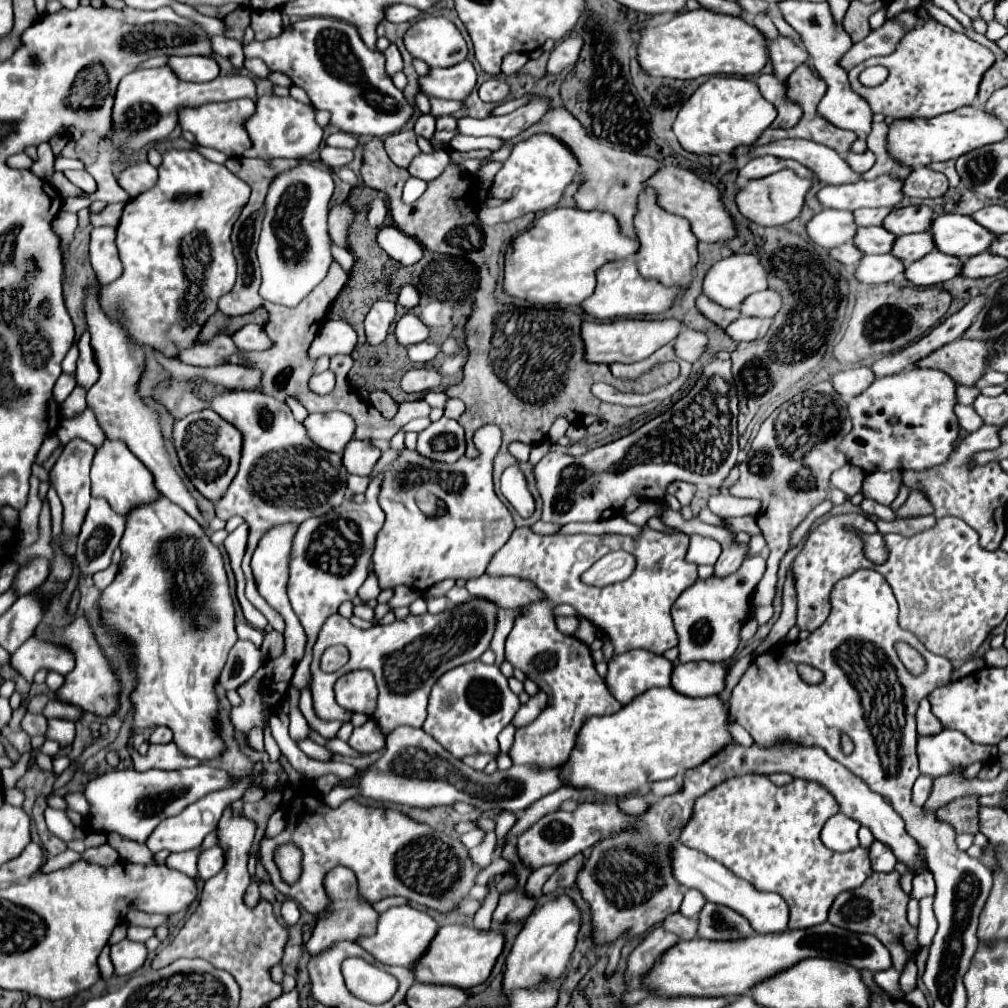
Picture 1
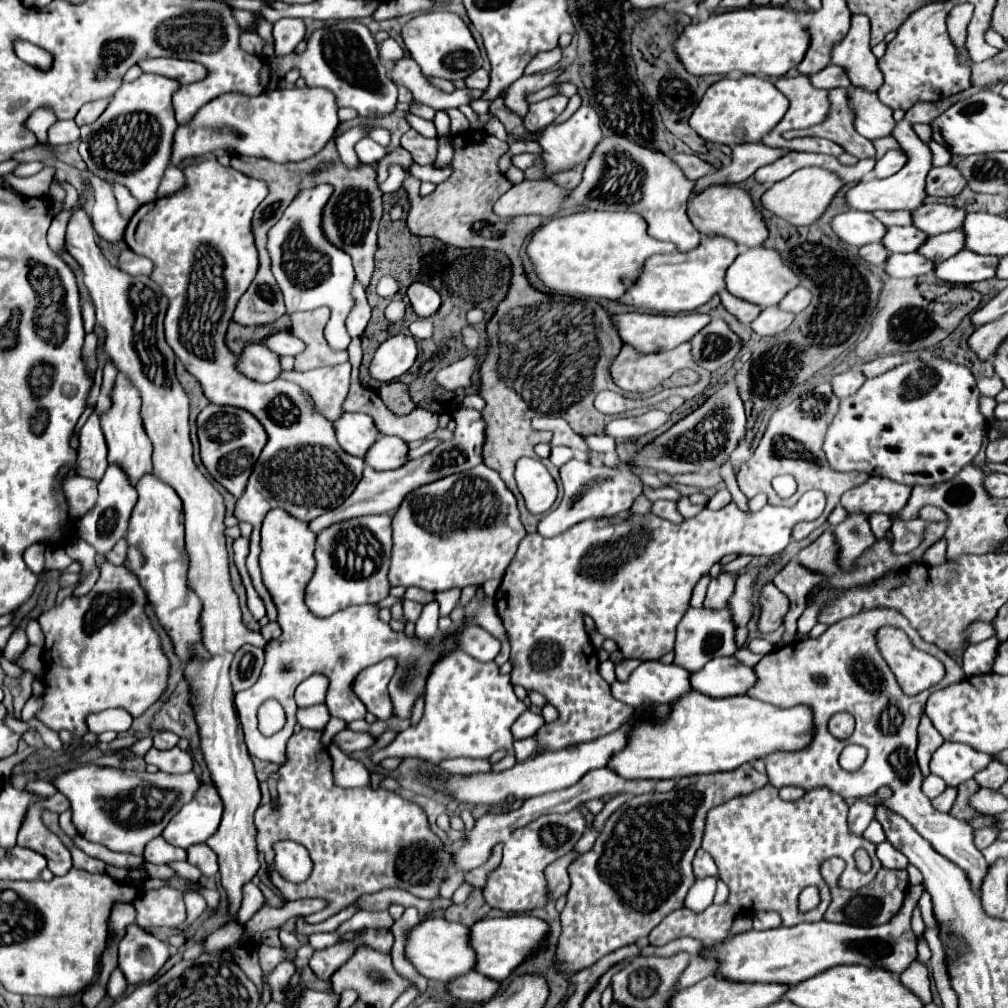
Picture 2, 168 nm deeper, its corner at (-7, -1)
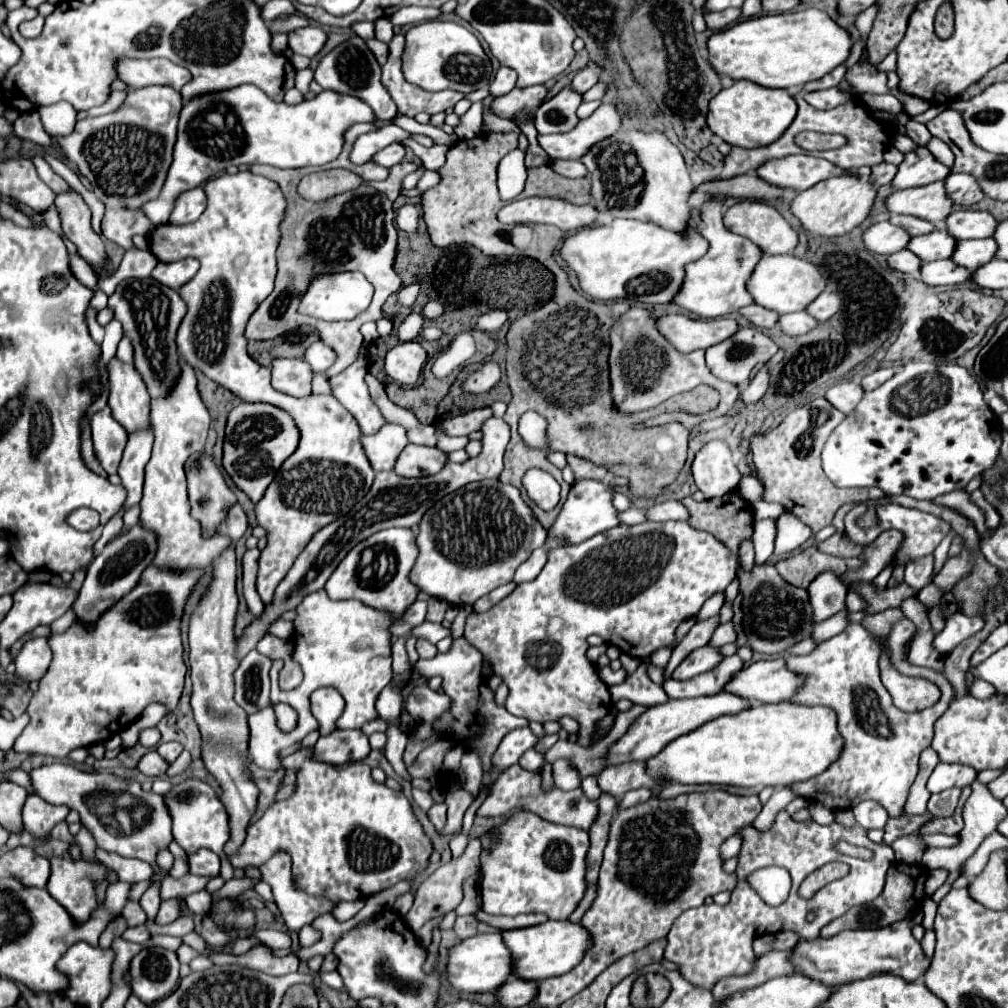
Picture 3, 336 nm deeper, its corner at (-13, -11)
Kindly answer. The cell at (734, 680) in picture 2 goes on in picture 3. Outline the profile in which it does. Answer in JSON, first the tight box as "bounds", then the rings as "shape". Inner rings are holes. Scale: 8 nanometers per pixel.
{"bounds":[725,657,805,703],"shape":[[[777,657],[741,669],[725,685],[725,691],[745,699],[755,699],[755,703],[783,703],[789,701],[803,683],[805,675],[795,675],[789,671],[785,659]]]}

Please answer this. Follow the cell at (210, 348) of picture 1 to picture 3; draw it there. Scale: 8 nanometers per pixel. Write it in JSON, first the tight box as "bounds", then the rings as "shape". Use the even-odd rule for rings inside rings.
{"bounds":[271,359,313,397],"shape":[[[275,359],[271,371],[273,371],[271,381],[273,389],[293,397],[311,395],[313,371],[305,359]]]}

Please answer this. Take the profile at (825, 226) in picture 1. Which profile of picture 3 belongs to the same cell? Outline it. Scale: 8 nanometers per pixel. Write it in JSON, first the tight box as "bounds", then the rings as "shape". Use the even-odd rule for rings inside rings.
{"bounds":[863,221,911,255],"shape":[[[881,221],[871,225],[865,231],[863,239],[869,251],[881,253],[881,255],[893,255],[895,251],[903,251],[907,247],[907,243],[911,241],[911,235],[907,235],[907,231],[903,231],[901,227],[895,227],[889,221]]]}

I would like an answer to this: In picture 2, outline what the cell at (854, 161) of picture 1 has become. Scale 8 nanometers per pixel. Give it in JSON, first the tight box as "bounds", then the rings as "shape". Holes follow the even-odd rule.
{"bounds":[873,151,907,177],"shape":[[[887,151],[881,159],[877,159],[875,163],[875,169],[873,169],[873,175],[875,177],[889,177],[893,173],[897,173],[903,165],[905,165],[907,157],[903,151]]]}

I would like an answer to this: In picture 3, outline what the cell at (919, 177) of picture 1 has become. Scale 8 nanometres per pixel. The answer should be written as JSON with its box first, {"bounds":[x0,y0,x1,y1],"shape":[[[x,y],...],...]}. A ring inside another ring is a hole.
{"bounds":[945,173,985,207],"shape":[[[951,173],[945,179],[945,187],[947,187],[947,195],[955,201],[955,205],[963,205],[963,207],[979,203],[985,197],[977,179],[969,173]]]}

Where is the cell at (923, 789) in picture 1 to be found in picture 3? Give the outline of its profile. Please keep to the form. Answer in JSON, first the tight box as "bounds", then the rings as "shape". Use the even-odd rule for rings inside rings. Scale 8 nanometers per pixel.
{"bounds":[927,789,961,817],"shape":[[[947,789],[947,791],[943,791],[943,793],[931,795],[929,805],[927,805],[929,813],[931,813],[933,817],[951,817],[951,815],[955,813],[959,795],[961,795],[961,789]]]}

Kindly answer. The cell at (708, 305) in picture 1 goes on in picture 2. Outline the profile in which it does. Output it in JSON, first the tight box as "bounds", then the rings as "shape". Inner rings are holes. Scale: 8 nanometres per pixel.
{"bounds":[719,291,761,325],"shape":[[[721,291],[719,297],[721,297],[721,305],[723,305],[731,315],[735,315],[735,317],[739,319],[739,323],[743,323],[743,325],[751,323],[751,321],[761,313],[761,309],[759,309],[757,305],[747,303],[747,301],[741,301],[741,299],[733,297],[731,293]]]}

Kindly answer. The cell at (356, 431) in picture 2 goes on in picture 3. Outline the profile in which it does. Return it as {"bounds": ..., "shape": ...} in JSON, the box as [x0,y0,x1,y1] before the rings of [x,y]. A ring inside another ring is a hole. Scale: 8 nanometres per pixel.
{"bounds":[361,423,407,471],"shape":[[[387,423],[375,435],[361,437],[361,445],[375,471],[391,471],[395,467],[395,459],[399,457],[403,447],[407,447],[407,443],[407,431],[395,423]]]}

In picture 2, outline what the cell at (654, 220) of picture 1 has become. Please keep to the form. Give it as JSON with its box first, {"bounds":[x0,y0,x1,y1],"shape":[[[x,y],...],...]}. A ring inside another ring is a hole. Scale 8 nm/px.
{"bounds":[569,137,703,253],"shape":[[[607,137],[593,151],[583,169],[583,181],[569,191],[569,199],[585,205],[587,209],[617,211],[627,209],[639,213],[647,221],[647,233],[659,241],[675,243],[677,251],[687,253],[695,249],[703,237],[693,227],[685,213],[687,197],[693,189],[693,181],[683,177],[681,169],[671,159],[655,149],[639,147],[623,137]]]}

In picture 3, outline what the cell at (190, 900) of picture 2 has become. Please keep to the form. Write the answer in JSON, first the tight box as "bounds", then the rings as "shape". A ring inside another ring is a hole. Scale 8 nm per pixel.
{"bounds":[185,889,211,914],"shape":[[[207,889],[203,891],[197,891],[197,893],[191,893],[185,897],[189,909],[196,914],[209,913],[209,907],[211,907],[211,893]]]}

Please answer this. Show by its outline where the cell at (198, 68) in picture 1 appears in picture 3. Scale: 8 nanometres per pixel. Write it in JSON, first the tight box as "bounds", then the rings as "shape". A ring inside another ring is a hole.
{"bounds":[117,59,191,91],"shape":[[[119,59],[117,77],[127,83],[129,89],[169,85],[175,91],[181,91],[181,87],[191,81],[191,73],[187,73],[187,69],[167,59]]]}

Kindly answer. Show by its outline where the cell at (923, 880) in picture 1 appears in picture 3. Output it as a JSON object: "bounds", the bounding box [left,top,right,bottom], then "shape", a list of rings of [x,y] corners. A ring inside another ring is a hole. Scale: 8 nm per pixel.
{"bounds":[793,919,931,987],"shape":[[[903,919],[893,923],[891,927],[841,931],[831,939],[819,937],[815,941],[803,941],[799,943],[799,947],[795,947],[793,961],[797,965],[797,971],[801,971],[811,979],[823,981],[825,985],[831,987],[841,983],[853,983],[881,973],[897,975],[907,981],[917,981],[929,969],[931,959],[925,955],[919,941],[911,935],[913,925],[915,923],[911,919]]]}

